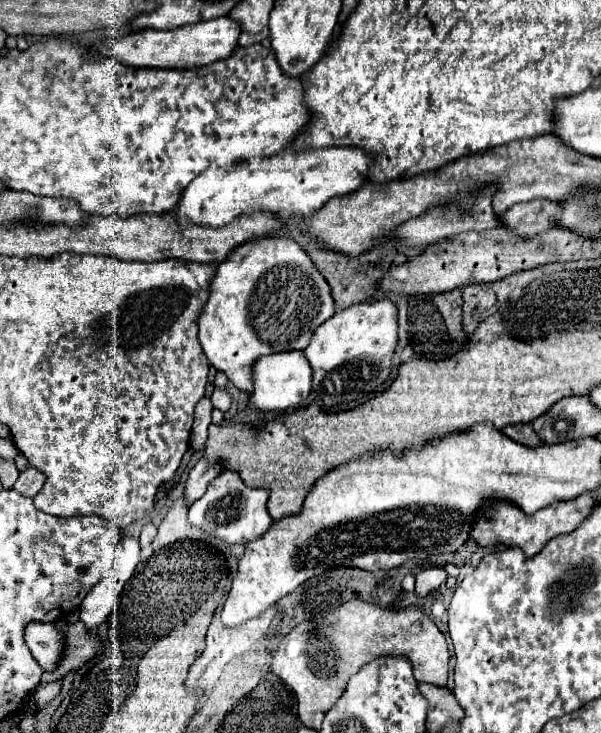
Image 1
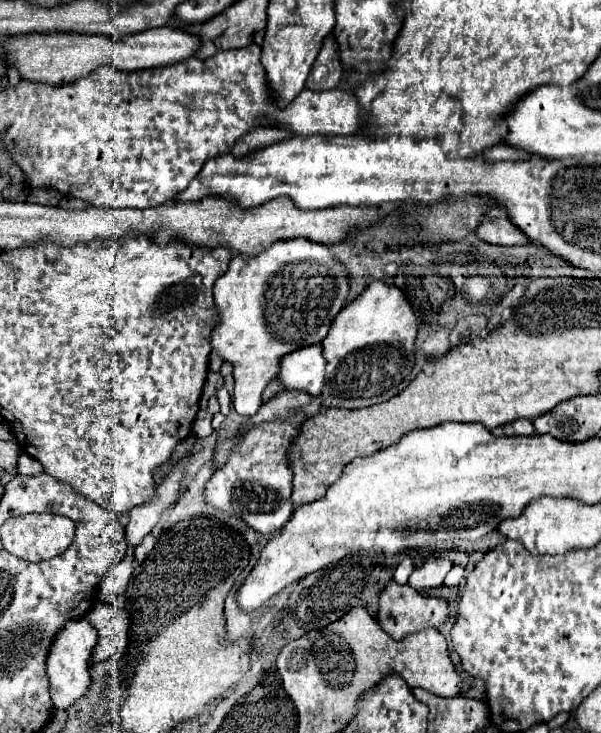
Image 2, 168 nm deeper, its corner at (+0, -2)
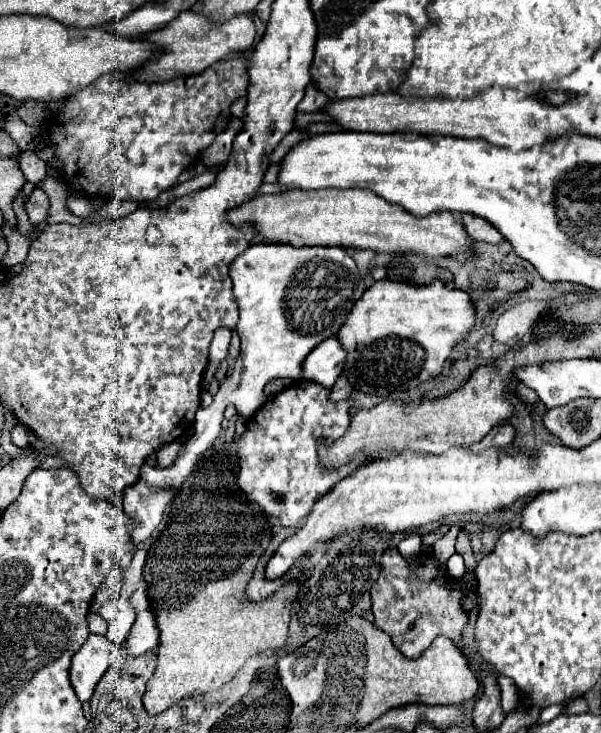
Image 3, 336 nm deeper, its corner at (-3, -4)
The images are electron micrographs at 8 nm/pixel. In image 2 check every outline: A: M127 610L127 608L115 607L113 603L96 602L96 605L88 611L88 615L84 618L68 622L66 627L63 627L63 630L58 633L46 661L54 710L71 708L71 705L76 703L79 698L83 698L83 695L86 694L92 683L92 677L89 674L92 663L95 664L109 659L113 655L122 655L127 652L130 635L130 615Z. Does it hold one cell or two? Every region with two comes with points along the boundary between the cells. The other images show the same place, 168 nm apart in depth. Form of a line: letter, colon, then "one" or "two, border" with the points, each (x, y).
A: two, border (83, 618), (97, 632), (96, 644), (90, 658), (92, 662)

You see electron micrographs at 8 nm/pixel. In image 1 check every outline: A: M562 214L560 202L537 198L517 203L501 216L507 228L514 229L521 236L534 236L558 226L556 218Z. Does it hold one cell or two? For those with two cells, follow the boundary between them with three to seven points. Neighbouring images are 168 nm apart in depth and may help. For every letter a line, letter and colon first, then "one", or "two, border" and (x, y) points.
A: one

